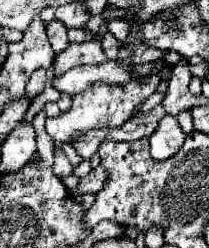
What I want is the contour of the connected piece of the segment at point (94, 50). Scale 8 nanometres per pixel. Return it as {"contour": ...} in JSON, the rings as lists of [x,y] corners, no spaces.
{"contour":[[[91,39],[91,41],[83,41],[83,43],[71,43],[63,53],[57,55],[55,77],[61,77],[65,71],[79,67],[79,65],[99,65],[105,59],[107,57],[103,53],[99,39]]]}

